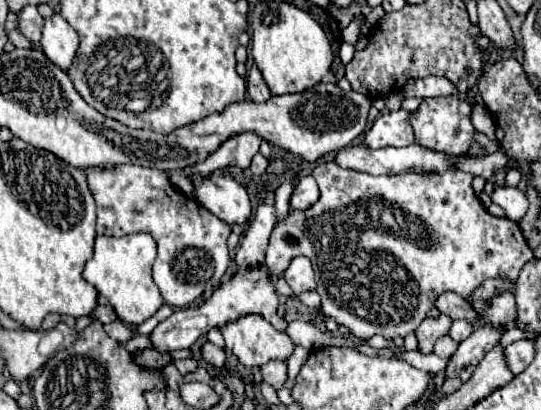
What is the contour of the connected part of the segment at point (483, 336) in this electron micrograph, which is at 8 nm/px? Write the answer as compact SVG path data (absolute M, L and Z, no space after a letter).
M483 324L479 326L467 340L463 340L459 344L459 348L455 350L455 354L449 358L447 362L447 368L445 368L445 378L453 378L453 376L459 376L459 372L463 368L469 368L471 364L477 366L483 356L497 346L501 338L501 332L489 324Z

